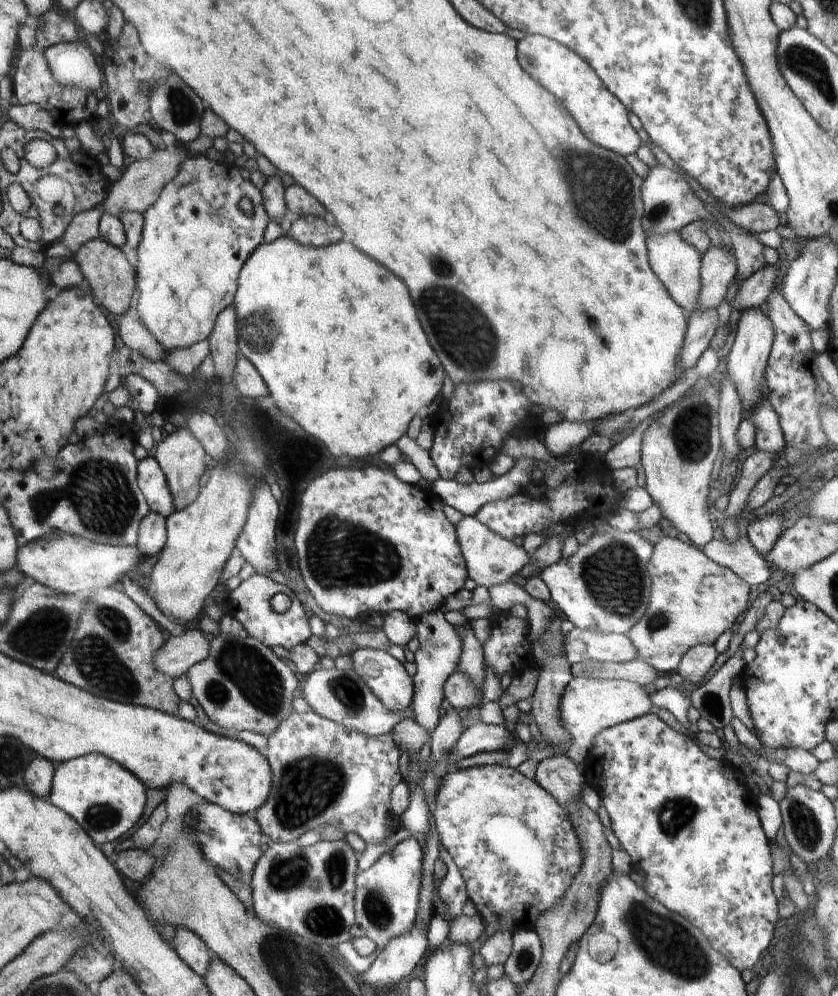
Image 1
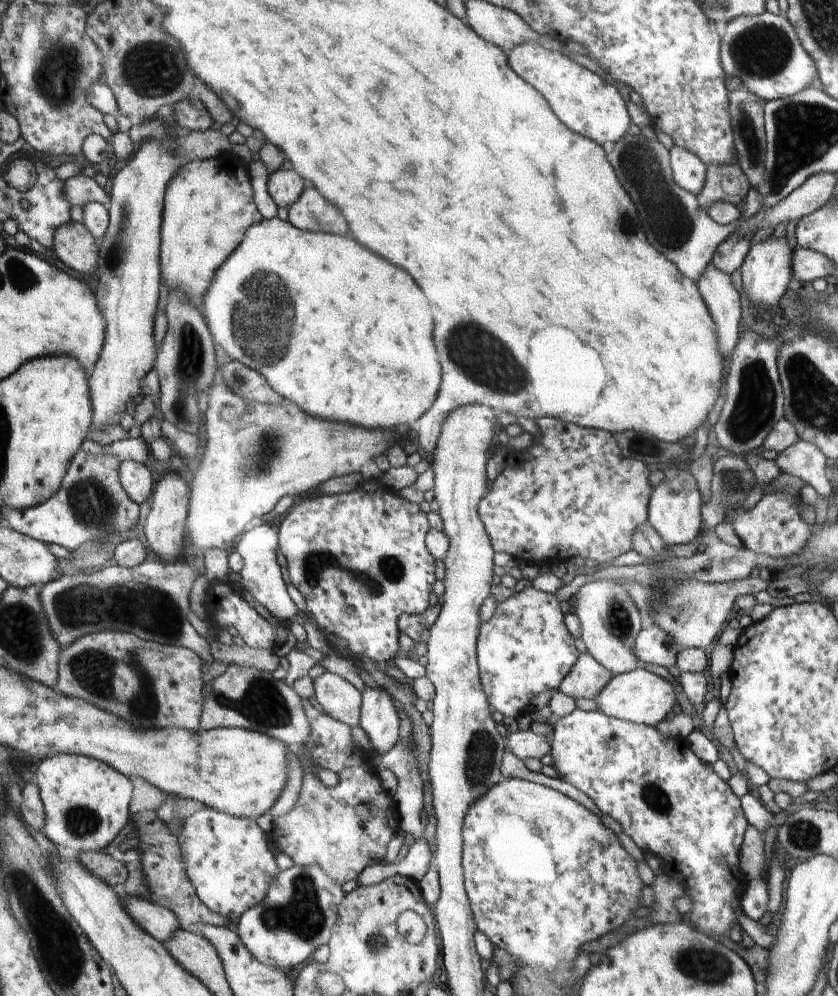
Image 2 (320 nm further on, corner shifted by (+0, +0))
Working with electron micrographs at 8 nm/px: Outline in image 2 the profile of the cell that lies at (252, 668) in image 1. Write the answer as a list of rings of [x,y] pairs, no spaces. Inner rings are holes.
[[[233,666],[215,678],[212,690],[204,701],[202,731],[224,727],[256,731],[280,739],[285,745],[300,748],[311,733],[311,723],[298,694],[282,679],[274,679],[272,673],[252,668]]]

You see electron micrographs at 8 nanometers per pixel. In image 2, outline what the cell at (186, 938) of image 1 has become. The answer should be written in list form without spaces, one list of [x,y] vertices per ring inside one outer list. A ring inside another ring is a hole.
[[[126,896],[127,909],[130,916],[152,938],[161,943],[171,940],[180,930],[178,916],[170,909],[157,905],[150,898]]]

